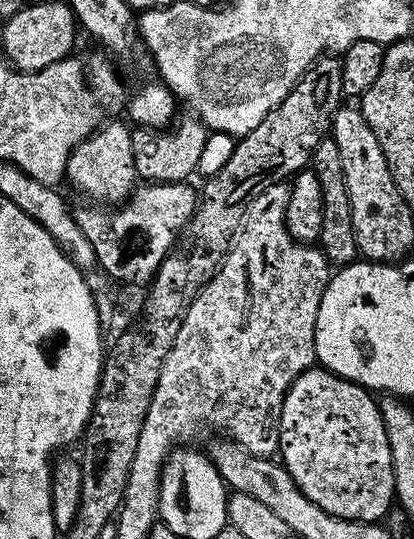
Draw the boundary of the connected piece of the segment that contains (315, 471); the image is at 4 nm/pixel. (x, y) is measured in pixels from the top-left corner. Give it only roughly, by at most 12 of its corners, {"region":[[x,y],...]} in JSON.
{"region":[[300,373],[276,425],[280,463],[340,519],[395,503],[367,389]]}

